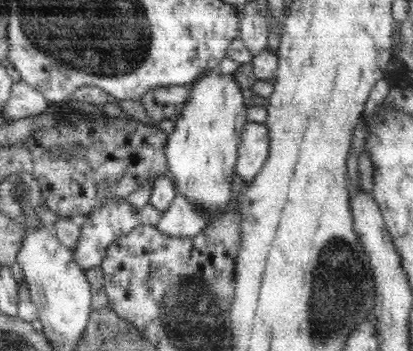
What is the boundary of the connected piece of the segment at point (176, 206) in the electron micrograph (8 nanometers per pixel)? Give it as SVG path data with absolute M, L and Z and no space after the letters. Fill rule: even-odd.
M178 195L164 211L156 227L169 237L192 237L209 223L209 213Z

